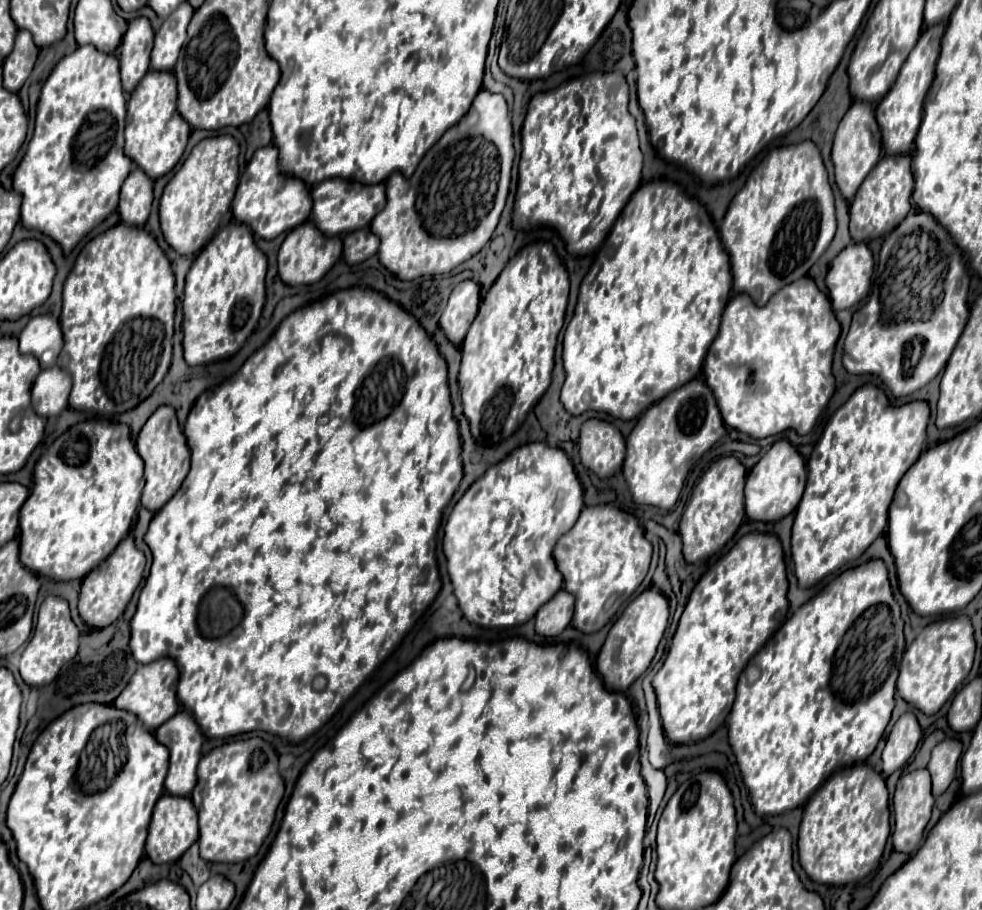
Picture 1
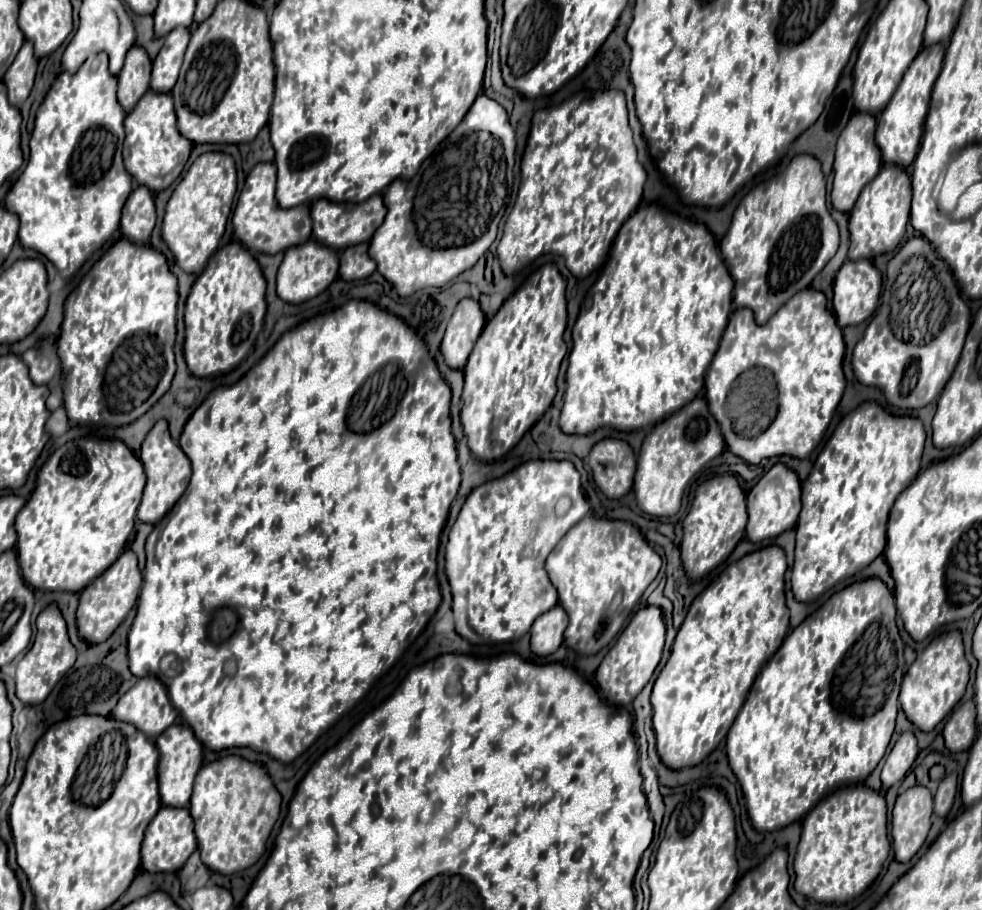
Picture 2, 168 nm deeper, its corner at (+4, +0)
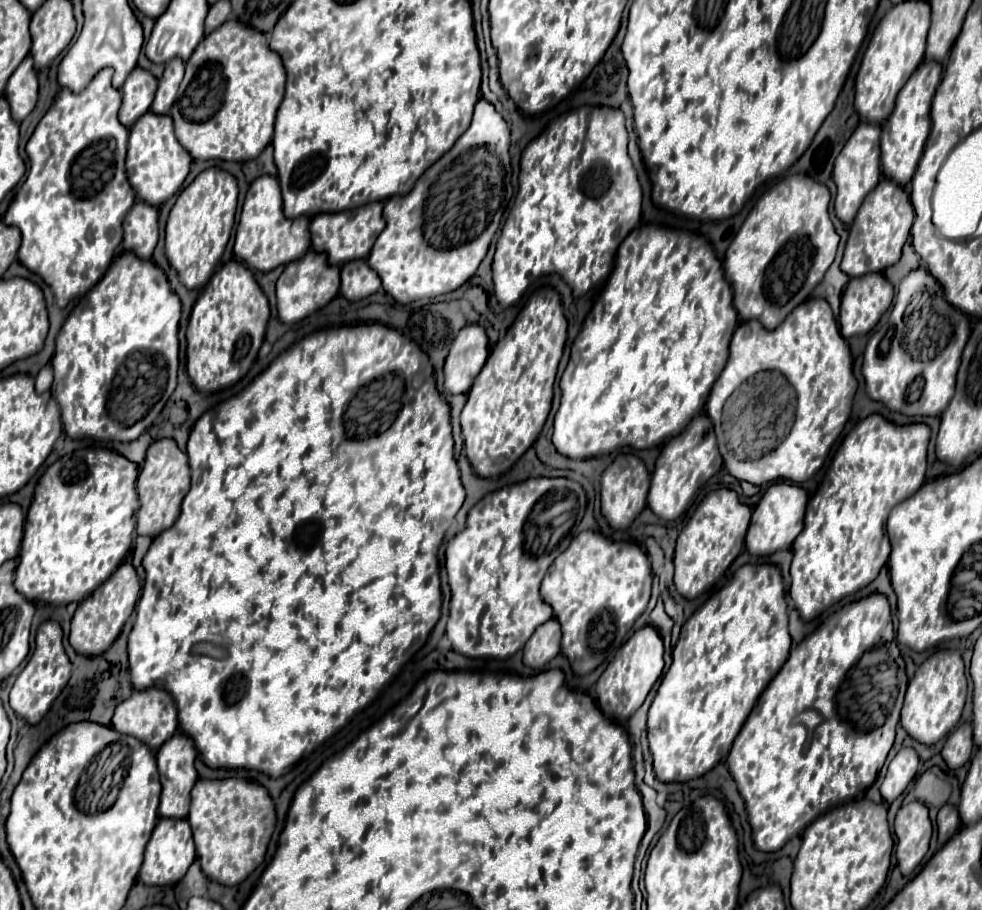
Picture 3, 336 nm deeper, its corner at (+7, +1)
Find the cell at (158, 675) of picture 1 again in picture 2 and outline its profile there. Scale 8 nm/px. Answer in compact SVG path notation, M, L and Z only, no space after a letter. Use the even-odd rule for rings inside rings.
M142 677L128 693L120 697L112 717L134 725L154 741L156 735L178 719L178 711L168 699L166 687L156 677Z

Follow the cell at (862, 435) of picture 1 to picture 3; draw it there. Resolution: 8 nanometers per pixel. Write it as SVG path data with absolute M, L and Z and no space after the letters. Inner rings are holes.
M871 414L861 420L839 444L827 474L807 504L805 526L793 542L793 564L791 564L791 590L789 596L799 610L803 620L813 620L825 608L835 604L847 594L857 592L877 578L879 570L889 558L891 544L885 538L885 518L895 504L903 502L915 494L925 482L927 470L927 444L929 444L929 426L923 422L917 424L893 424L881 414Z

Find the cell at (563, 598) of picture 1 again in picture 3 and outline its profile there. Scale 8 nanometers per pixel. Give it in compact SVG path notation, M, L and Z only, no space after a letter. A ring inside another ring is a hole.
M551 618L545 624L541 624L527 640L523 648L523 662L529 668L543 668L551 658L559 654L559 642L561 642L561 624L555 618Z

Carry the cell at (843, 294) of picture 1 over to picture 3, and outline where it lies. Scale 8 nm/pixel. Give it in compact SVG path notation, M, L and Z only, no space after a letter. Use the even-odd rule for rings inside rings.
M873 272L861 278L851 278L843 296L839 310L839 326L845 338L867 334L881 314L893 302L893 286L883 274Z

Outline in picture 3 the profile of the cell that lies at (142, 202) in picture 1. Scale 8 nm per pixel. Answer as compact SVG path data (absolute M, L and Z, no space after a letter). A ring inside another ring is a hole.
M137 200L123 222L123 250L149 260L159 238L157 208Z

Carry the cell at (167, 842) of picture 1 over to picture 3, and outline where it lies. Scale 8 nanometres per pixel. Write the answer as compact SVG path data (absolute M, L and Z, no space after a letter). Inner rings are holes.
M159 818L145 848L145 860L141 866L139 880L143 880L149 886L177 884L185 876L193 860L195 860L195 844L193 844L189 822L183 818Z

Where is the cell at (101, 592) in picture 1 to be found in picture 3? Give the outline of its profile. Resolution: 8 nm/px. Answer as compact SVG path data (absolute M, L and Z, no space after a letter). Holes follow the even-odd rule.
M123 562L111 576L109 576L109 602L103 602L103 584L91 594L87 596L75 610L73 620L71 620L71 636L69 642L71 646L85 656L97 656L101 652L105 652L113 640L119 636L125 620L131 616L137 600L139 600L139 592L141 592L141 582L139 576L133 568L131 562Z

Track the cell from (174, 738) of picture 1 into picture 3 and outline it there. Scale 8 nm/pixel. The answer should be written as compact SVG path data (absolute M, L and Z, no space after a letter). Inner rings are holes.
M183 732L173 734L173 738L169 738L169 742L165 742L165 746L157 750L157 766L159 766L161 786L163 786L159 816L165 816L165 818L185 818L187 816L189 800L191 800L189 792L193 784L197 782L195 758L197 758L197 748L193 746L193 740Z

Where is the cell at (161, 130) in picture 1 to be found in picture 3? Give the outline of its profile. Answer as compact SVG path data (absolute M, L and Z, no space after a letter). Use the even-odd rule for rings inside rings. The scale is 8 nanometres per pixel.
M143 114L129 130L127 148L127 178L135 188L137 198L149 202L151 206L163 204L171 198L185 182L191 166L191 154L177 142L173 132L173 120L167 114Z

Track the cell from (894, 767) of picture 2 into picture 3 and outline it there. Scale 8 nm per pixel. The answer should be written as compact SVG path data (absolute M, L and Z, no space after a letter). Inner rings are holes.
M901 748L891 760L885 780L881 784L881 796L885 802L893 802L913 780L919 770L919 756L913 748Z

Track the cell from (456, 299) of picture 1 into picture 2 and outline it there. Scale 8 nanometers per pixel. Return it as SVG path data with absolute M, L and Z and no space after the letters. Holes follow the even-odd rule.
M464 299L458 303L440 347L444 361L450 369L464 369L464 363L468 363L468 355L472 353L472 347L476 345L484 323L486 317L478 301Z

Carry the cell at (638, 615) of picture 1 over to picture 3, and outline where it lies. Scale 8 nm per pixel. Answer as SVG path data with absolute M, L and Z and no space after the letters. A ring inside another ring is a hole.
M643 626L617 650L615 658L607 664L605 672L595 684L595 694L603 714L615 722L625 722L645 700L653 684L663 672L663 640L655 626Z

